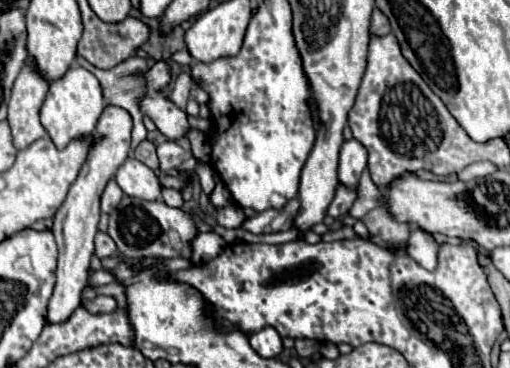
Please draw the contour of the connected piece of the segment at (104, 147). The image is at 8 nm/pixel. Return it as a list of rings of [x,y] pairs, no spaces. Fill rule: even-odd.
[[[108,105],[98,119],[96,131],[92,135],[94,143],[78,173],[78,179],[74,181],[74,185],[68,191],[66,201],[54,215],[52,233],[58,243],[60,255],[58,255],[54,293],[48,301],[48,313],[46,313],[48,325],[68,321],[70,315],[80,307],[82,289],[88,285],[90,257],[94,255],[94,235],[98,231],[98,217],[100,217],[100,195],[102,195],[106,183],[116,175],[118,167],[128,159],[130,133],[132,133],[132,115],[122,107]]]

